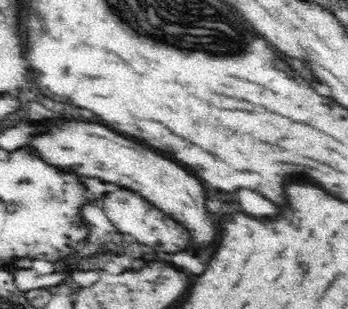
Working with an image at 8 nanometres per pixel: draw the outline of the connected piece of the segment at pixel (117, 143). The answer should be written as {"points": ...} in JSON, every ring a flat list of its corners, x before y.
{"points":[[51,119,43,121,41,127,41,133,31,138,31,147,35,147,43,161,55,165,61,171,96,177,137,193,190,231,193,253,196,255,203,253,205,246,211,245,209,239,213,239,214,223,210,221,212,215,205,206,207,195,203,193,199,179,187,173,187,167,181,169,153,149,121,137,101,123]]}

